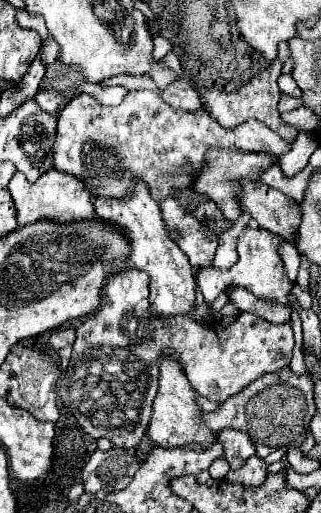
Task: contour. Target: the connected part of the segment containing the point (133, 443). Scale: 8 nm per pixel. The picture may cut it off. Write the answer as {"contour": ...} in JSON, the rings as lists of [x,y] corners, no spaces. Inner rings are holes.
{"contour":[[[128,269],[116,277],[110,277],[102,291],[100,307],[78,327],[74,341],[74,353],[68,365],[68,371],[58,381],[58,397],[64,407],[78,419],[80,427],[94,439],[106,437],[112,447],[134,449],[140,445],[148,431],[148,421],[152,413],[152,401],[158,389],[160,359],[166,355],[164,349],[172,349],[172,359],[178,359],[192,388],[202,397],[224,402],[227,398],[240,393],[254,379],[266,373],[276,373],[282,367],[290,365],[294,349],[294,333],[290,323],[270,323],[254,313],[240,313],[230,325],[202,325],[188,317],[152,317],[150,311],[150,281],[148,275],[140,269]]]}

